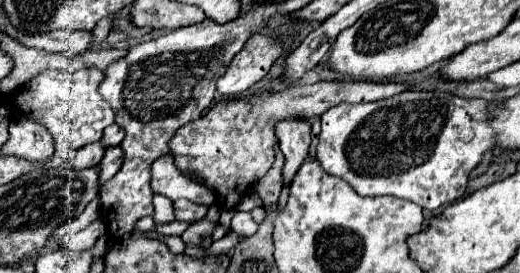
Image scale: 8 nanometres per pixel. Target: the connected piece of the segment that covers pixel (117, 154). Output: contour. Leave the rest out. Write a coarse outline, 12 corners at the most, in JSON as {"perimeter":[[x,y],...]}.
{"perimeter":[[119,145],[105,151],[99,169],[101,183],[119,171],[123,149]]}

